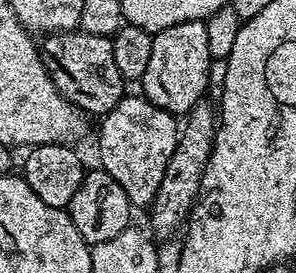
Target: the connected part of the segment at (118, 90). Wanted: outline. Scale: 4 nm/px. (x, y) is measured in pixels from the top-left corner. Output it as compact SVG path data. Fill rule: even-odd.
M80 29L49 33L44 36L45 67L58 91L82 112L104 117L126 94L126 84L115 65L112 38L93 36ZM125 86L125 87L124 87Z

